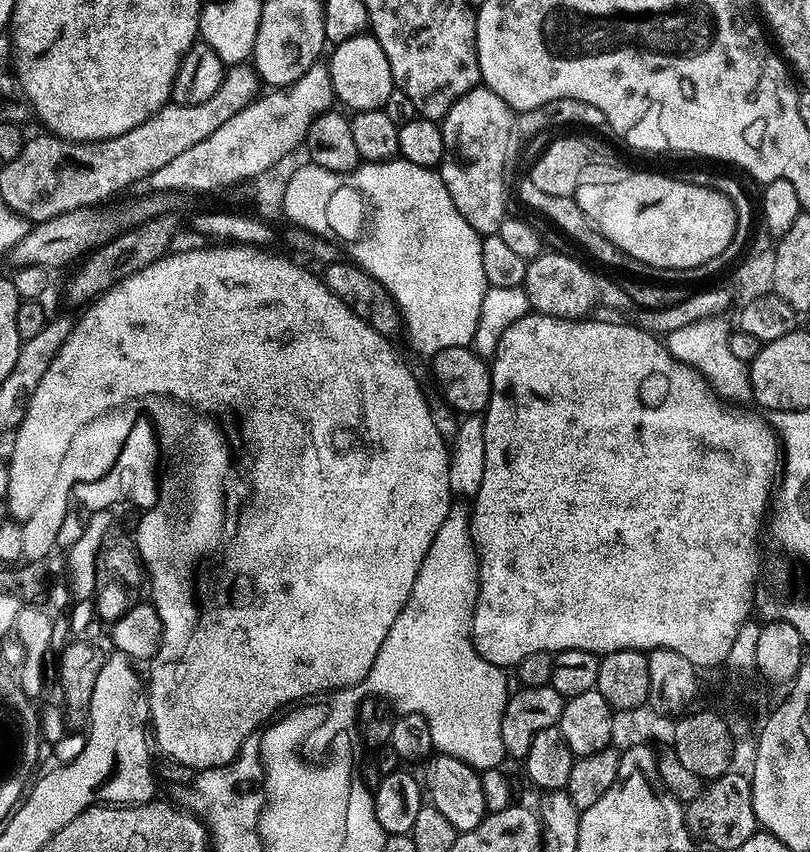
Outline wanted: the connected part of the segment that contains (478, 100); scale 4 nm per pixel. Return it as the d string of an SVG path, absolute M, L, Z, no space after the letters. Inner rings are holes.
M477 86L444 115L442 121L444 130L444 159L438 165L438 171L446 190L450 190L450 198L454 198L454 206L458 206L458 214L474 226L474 230L479 232L481 237L494 236L499 233L502 222L506 218L504 212L504 163L508 160L508 143L514 137L514 113L511 108L498 98L490 89L483 86Z

